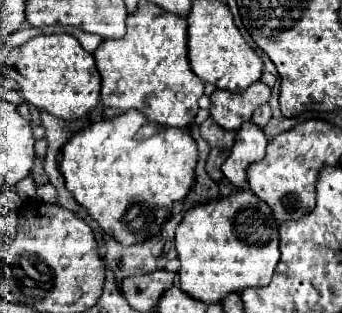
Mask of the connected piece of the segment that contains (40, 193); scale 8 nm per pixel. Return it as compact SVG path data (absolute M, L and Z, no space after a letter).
M43 184L43 186L37 186L37 200L41 202L57 202L55 200L55 188L51 184Z

